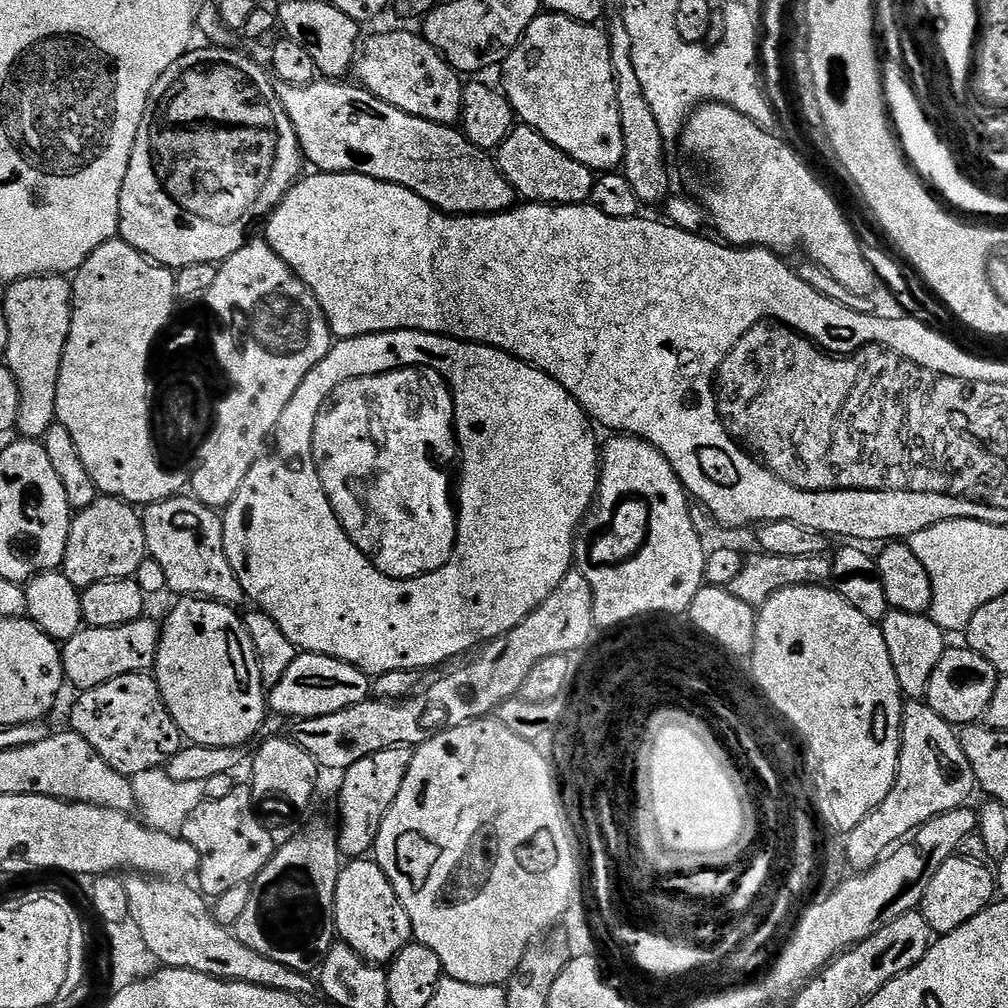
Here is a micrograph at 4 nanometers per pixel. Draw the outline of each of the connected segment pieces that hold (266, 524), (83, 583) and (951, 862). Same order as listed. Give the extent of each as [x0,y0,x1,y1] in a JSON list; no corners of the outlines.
[[223,332,602,678],[62,495,147,590],[918,854,997,937]]

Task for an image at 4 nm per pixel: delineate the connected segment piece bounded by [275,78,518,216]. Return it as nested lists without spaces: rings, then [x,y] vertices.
[[[320,78],[301,88],[294,88],[281,80],[275,81],[276,93],[290,118],[303,159],[307,163],[309,160],[314,166],[313,169],[322,172],[357,172],[375,180],[397,184],[449,214],[474,216],[507,212],[517,203],[516,192],[508,179],[500,173],[495,159],[481,148],[472,145],[464,137],[463,131],[447,124],[435,124],[406,114],[382,102],[367,88],[355,83],[344,83],[348,82]]]

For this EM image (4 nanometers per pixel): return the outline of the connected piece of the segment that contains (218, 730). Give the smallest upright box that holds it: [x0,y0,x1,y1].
[154,598,266,749]

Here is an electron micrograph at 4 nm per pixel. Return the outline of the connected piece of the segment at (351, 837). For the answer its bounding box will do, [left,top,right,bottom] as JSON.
[338,748,412,858]

